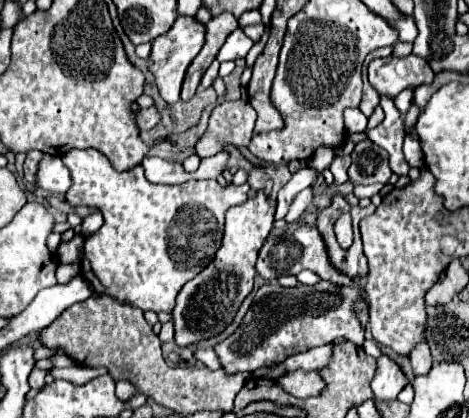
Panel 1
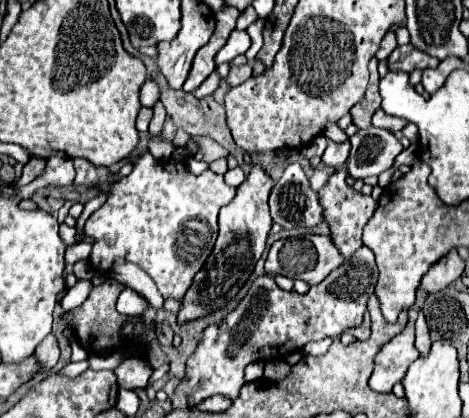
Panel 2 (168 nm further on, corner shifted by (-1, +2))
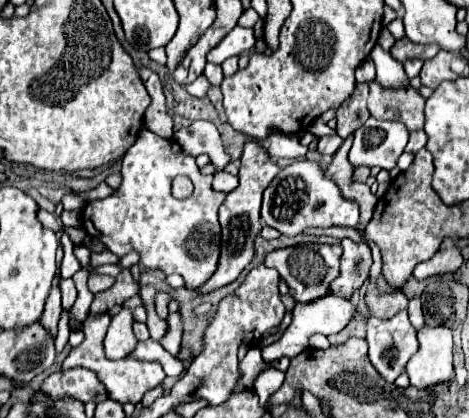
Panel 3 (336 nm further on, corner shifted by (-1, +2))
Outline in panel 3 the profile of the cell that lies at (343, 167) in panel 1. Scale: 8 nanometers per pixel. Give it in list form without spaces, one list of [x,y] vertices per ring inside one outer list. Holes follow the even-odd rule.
[[[321,136],[317,150],[319,150],[319,154],[333,156],[341,144],[343,144],[343,138],[339,138],[339,136]]]

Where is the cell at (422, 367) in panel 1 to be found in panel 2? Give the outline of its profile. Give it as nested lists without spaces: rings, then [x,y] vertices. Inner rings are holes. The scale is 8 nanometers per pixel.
[[[419,312],[417,322],[415,322],[415,346],[421,352],[421,356],[427,356],[429,346],[431,346],[431,338],[429,338],[429,326],[425,322],[423,312]]]

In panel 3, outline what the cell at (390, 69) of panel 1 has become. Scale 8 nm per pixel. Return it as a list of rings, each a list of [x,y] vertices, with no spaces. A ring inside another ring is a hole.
[[[403,38],[403,40],[397,40],[395,46],[391,48],[391,56],[399,62],[407,62],[407,60],[413,60],[413,58],[421,58],[421,60],[429,60],[429,58],[435,58],[437,52],[441,48],[437,44],[429,44],[429,46],[421,46],[421,44],[413,44],[411,40]]]

